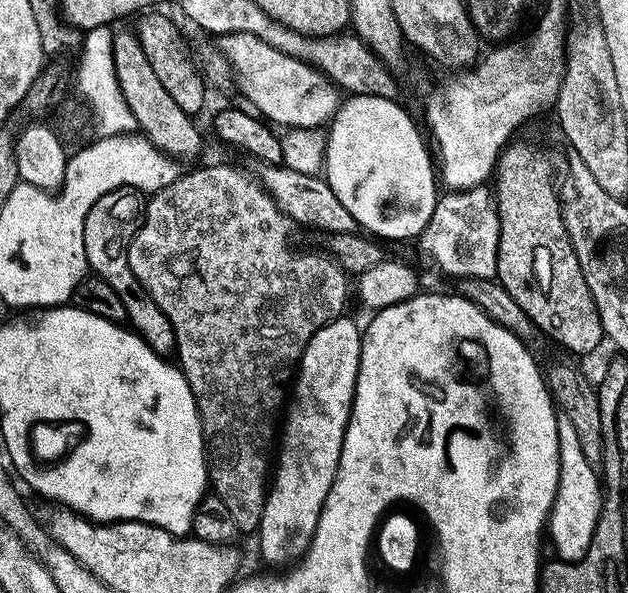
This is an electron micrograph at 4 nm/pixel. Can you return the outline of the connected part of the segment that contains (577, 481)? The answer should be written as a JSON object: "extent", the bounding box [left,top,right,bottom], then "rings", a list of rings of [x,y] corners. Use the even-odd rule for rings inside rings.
{"extent":[548,417,604,562],"rings":[[[559,417],[558,431],[560,432],[560,488],[554,501],[554,509],[550,512],[548,523],[548,538],[554,541],[558,549],[557,557],[564,562],[579,562],[588,556],[588,548],[592,548],[594,533],[602,515],[604,487],[600,481],[599,471],[590,463],[587,447],[580,444],[572,421]]]}

